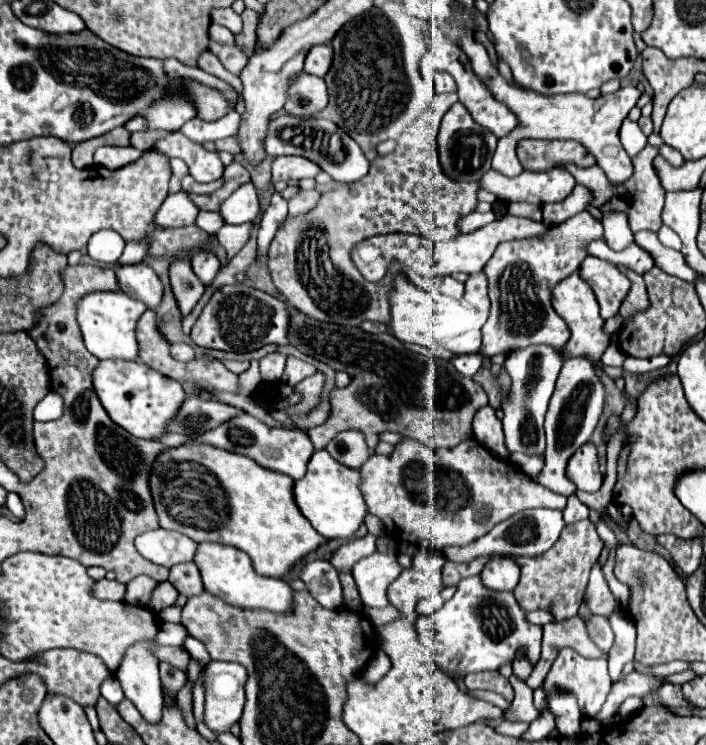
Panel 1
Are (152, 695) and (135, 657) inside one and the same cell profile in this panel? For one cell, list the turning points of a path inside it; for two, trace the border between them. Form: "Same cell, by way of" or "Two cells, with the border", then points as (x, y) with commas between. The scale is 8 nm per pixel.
Same cell, by way of (145, 675)

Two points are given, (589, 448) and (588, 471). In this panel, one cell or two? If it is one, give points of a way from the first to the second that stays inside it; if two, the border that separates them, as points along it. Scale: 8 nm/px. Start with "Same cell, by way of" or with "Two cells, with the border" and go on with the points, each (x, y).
Same cell, by way of (586, 460)

